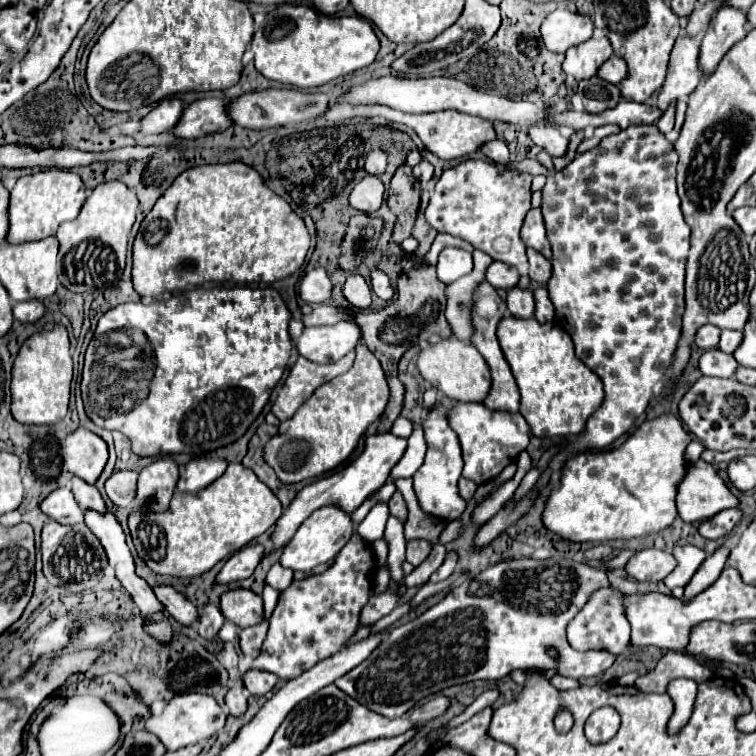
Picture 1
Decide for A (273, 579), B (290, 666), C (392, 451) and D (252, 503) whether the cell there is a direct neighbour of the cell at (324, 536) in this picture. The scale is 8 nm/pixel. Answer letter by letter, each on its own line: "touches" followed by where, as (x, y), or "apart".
A: touches (285, 567)
B: touches (344, 545)
C: touches (312, 513)
D: apart

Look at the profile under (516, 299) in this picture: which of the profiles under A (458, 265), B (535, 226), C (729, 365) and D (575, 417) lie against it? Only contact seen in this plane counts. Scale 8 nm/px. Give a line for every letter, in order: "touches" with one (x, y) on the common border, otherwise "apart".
A: apart
B: apart
C: apart
D: touches (521, 317)

